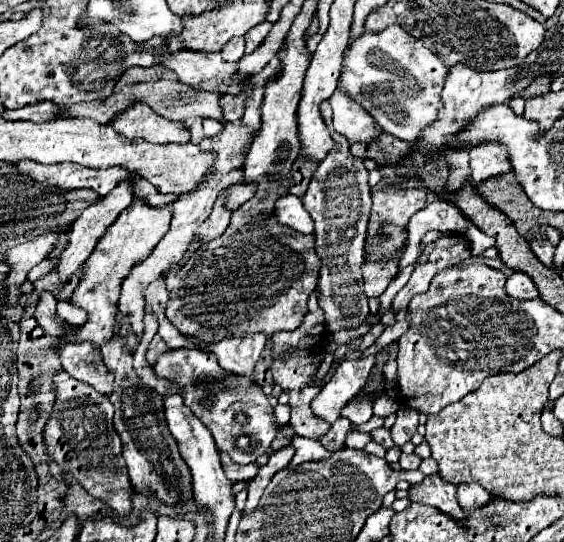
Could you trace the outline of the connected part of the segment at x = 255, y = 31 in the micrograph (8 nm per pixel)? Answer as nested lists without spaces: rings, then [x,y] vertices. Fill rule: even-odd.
[[[268,21],[252,27],[252,29],[244,35],[244,39],[246,39],[246,53],[252,53],[252,51],[264,41],[264,37],[268,35],[270,29],[272,29],[272,23],[268,23]]]

